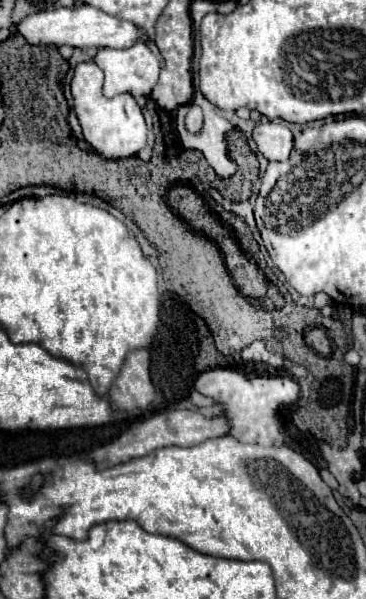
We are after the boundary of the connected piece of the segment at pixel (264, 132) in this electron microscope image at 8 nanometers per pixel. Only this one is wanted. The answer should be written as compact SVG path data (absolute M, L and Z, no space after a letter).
M267 119L255 125L253 141L267 161L287 161L293 149L293 135L289 127Z

